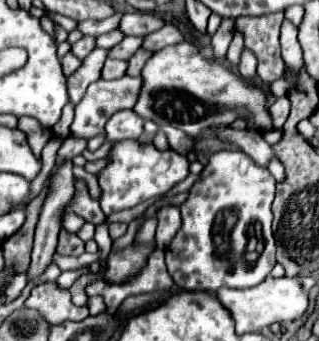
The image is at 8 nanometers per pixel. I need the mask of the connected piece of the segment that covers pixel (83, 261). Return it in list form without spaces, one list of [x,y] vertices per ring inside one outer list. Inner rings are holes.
[[[57,251],[53,253],[53,263],[61,269],[61,271],[75,271],[75,269],[81,269],[81,267],[87,267],[91,265],[93,261],[98,261],[100,258],[99,252],[83,253],[79,257],[67,257],[67,255],[59,255]]]

